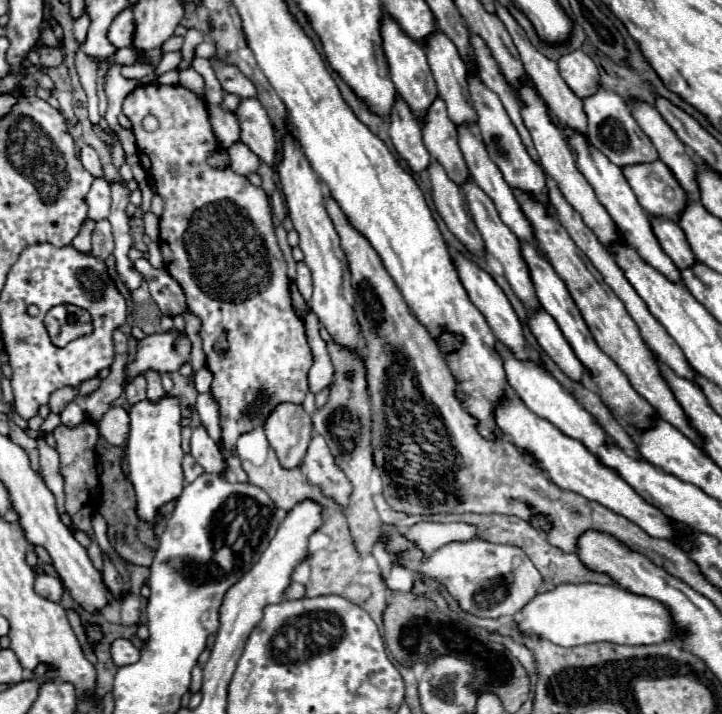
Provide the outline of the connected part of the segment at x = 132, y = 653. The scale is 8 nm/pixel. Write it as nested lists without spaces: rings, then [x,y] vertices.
[[[116,639],[112,643],[112,659],[116,665],[132,665],[140,659],[140,649],[130,639]]]

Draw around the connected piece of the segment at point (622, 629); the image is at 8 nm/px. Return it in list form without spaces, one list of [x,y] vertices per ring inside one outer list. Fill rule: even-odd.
[[[558,585],[544,589],[528,607],[522,609],[524,619],[518,623],[520,631],[534,631],[536,635],[560,645],[576,647],[588,643],[618,643],[618,645],[652,645],[674,637],[674,623],[668,609],[650,597],[634,595],[618,585]]]

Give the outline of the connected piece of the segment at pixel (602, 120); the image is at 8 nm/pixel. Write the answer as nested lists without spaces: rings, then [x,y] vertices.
[[[600,85],[592,97],[584,97],[582,101],[584,101],[584,113],[588,117],[588,139],[614,165],[624,167],[624,165],[632,165],[632,163],[650,163],[650,161],[658,159],[658,153],[656,153],[652,141],[638,127],[626,101],[618,93],[608,91]]]

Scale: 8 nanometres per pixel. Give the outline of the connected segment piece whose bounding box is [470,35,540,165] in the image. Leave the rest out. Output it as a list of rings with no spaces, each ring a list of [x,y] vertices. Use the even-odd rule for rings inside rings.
[[[470,35],[470,43],[472,43],[472,49],[474,49],[476,63],[478,63],[480,79],[484,81],[484,85],[486,85],[488,89],[492,89],[492,91],[500,97],[500,101],[502,101],[502,105],[504,105],[508,117],[512,119],[516,131],[518,131],[520,137],[522,137],[522,143],[524,143],[528,155],[540,165],[540,159],[538,159],[538,155],[536,155],[532,137],[528,135],[528,129],[524,127],[524,121],[522,121],[522,117],[520,117],[520,105],[518,105],[518,101],[516,101],[516,95],[512,93],[510,83],[508,83],[506,77],[502,75],[502,71],[500,71],[496,59],[492,57],[490,49],[486,47],[486,43],[484,43],[478,35]]]

